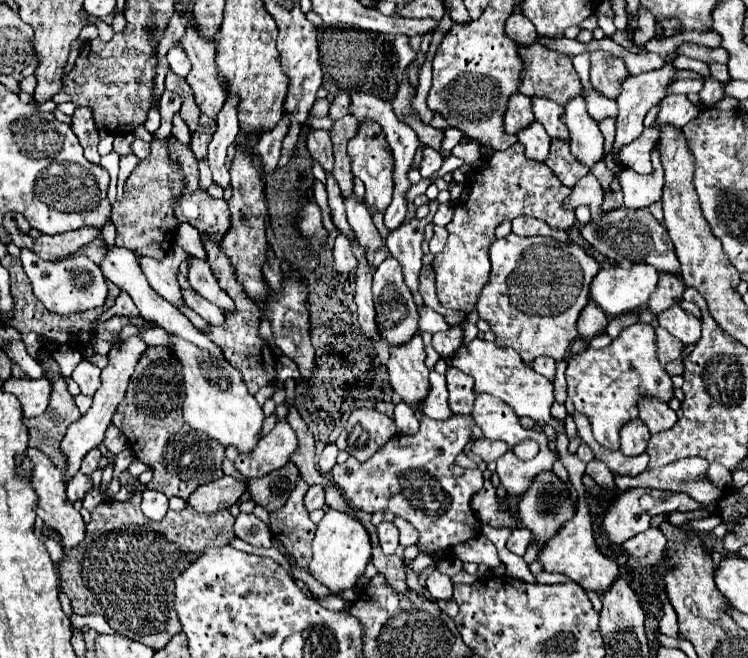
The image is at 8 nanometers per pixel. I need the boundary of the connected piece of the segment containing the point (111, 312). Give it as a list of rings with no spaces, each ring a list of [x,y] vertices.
[[[121,290],[115,300],[114,306],[104,312],[104,314],[102,314],[100,318],[98,318],[98,320],[92,325],[93,332],[96,332],[96,329],[100,323],[105,322],[113,316],[125,316],[129,318],[138,315],[140,315],[138,309],[129,294],[124,292],[124,290]]]

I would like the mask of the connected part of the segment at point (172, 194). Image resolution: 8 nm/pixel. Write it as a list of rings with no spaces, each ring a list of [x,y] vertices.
[[[168,138],[152,140],[152,154],[134,168],[134,172],[124,182],[124,198],[112,206],[112,220],[116,224],[118,236],[116,246],[128,248],[136,254],[136,258],[154,258],[162,260],[166,256],[166,248],[162,244],[172,244],[178,220],[174,216],[174,206],[178,204],[184,192],[182,166],[178,160],[170,156]]]

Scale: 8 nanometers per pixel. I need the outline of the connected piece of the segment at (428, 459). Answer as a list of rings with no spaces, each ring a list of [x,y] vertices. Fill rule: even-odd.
[[[470,414],[468,416],[452,416],[444,422],[430,420],[424,416],[420,420],[418,434],[392,436],[392,440],[384,448],[380,448],[374,456],[370,456],[366,462],[358,462],[356,458],[350,456],[344,464],[336,464],[330,472],[332,482],[342,490],[342,494],[346,496],[350,506],[354,506],[358,510],[364,510],[368,514],[390,511],[396,516],[406,518],[418,530],[416,546],[420,548],[420,552],[430,554],[430,556],[450,556],[450,554],[454,554],[456,544],[462,544],[462,542],[474,538],[482,528],[482,524],[478,522],[476,514],[472,514],[472,508],[470,508],[472,496],[484,484],[482,472],[460,468],[454,464],[456,454],[462,452],[464,446],[472,440],[474,426],[476,426],[476,422]]]

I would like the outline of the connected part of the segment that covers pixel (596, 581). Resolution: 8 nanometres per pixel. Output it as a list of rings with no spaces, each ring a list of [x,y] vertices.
[[[564,432],[556,436],[556,448],[558,448],[560,459],[568,472],[568,480],[578,492],[578,510],[576,510],[576,516],[572,518],[572,522],[566,522],[564,530],[560,530],[560,534],[556,534],[556,538],[552,538],[552,542],[548,542],[548,546],[544,546],[538,560],[542,562],[546,572],[566,574],[570,580],[578,582],[584,590],[594,590],[594,592],[600,594],[602,590],[606,590],[610,586],[610,582],[614,578],[618,578],[620,566],[614,558],[608,558],[606,554],[602,554],[600,548],[594,542],[592,514],[590,514],[590,506],[586,502],[586,488],[582,483],[586,463],[580,460],[576,454],[568,452],[568,438],[566,438]]]

